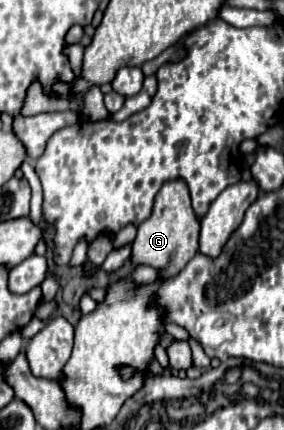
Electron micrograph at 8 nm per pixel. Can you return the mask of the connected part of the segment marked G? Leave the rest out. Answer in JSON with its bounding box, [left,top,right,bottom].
[132,178,200,278]

